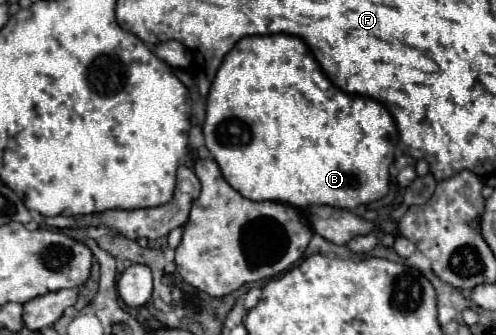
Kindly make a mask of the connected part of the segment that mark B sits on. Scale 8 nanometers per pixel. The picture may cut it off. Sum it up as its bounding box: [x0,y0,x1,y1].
[202,35,398,211]

